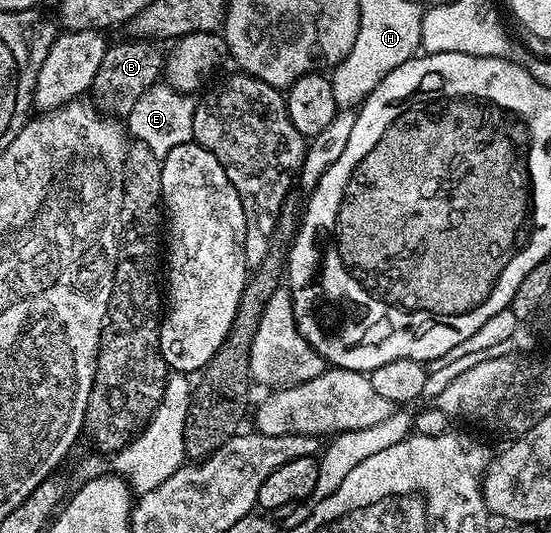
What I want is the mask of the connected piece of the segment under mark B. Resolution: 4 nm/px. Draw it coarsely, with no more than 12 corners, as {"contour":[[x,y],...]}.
{"contour":[[155,42],[111,44],[90,88],[109,117],[127,117],[157,86],[166,55]]}

